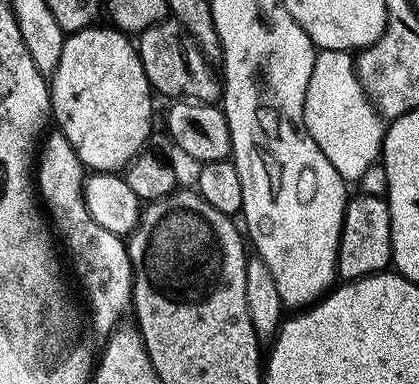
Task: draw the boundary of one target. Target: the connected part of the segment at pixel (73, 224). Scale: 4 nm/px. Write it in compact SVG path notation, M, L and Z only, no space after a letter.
M54 131L48 137L41 142L36 157L36 193L48 217L50 212L52 225L54 220L53 228L56 233L58 228L58 233L66 244L66 253L70 256L68 269L69 272L70 269L74 272L74 277L90 304L91 323L100 332L109 334L115 328L113 325L132 309L130 292L134 286L134 276L130 270L125 242L119 234L108 232L100 227L100 223L96 223L96 219L92 219L86 206L86 197L82 194L84 169L68 139L60 131Z

